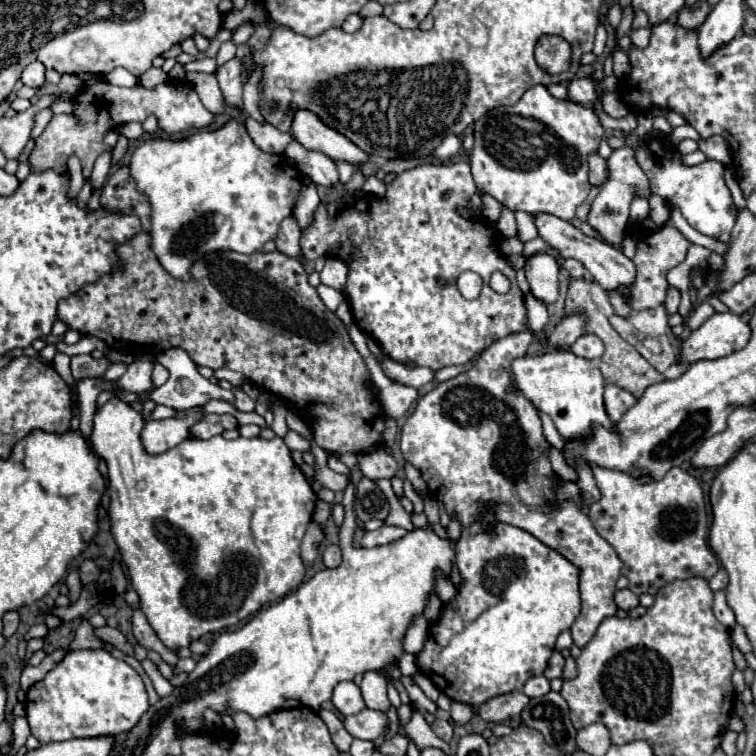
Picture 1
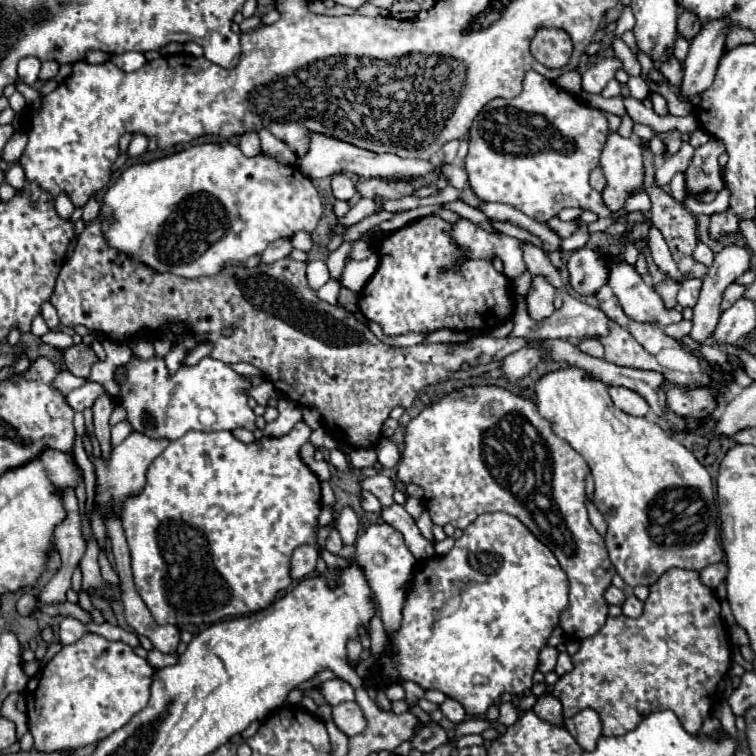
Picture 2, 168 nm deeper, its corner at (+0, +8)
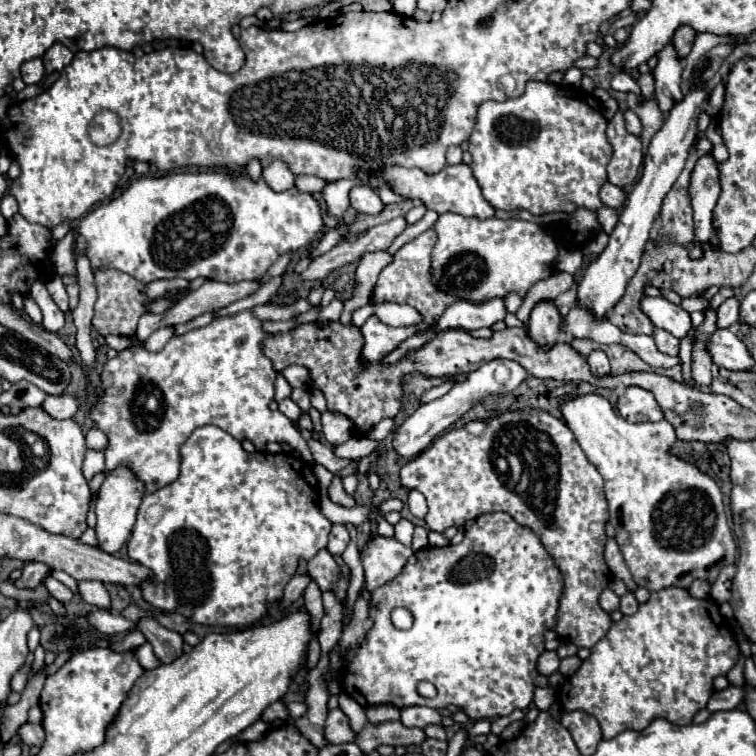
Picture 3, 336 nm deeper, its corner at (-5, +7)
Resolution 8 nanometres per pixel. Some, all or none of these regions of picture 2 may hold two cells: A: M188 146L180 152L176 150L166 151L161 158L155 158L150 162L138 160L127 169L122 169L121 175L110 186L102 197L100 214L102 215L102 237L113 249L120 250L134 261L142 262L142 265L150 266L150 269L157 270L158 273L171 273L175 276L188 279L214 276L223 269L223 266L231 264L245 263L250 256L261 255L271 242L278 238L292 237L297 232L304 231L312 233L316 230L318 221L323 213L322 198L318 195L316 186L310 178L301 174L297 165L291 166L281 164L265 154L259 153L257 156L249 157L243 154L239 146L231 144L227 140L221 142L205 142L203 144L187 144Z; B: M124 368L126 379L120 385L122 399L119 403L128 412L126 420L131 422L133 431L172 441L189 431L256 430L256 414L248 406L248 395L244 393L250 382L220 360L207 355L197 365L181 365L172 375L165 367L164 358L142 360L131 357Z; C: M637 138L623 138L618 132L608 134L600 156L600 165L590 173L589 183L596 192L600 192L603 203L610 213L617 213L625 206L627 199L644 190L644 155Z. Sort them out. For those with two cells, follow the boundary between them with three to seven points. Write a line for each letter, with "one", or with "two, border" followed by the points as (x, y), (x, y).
A: one
B: one
C: two, border (600, 164), (605, 181), (604, 188), (600, 193)

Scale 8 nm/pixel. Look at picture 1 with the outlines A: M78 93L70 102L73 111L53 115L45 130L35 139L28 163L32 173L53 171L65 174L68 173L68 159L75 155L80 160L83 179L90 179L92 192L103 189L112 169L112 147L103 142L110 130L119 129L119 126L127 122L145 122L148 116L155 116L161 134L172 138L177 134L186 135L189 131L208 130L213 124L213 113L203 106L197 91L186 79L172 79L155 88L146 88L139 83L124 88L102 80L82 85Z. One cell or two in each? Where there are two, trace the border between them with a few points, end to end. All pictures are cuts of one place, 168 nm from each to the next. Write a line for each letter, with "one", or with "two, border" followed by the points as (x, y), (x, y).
A: two, border (109, 153), (104, 151), (94, 161), (90, 178)

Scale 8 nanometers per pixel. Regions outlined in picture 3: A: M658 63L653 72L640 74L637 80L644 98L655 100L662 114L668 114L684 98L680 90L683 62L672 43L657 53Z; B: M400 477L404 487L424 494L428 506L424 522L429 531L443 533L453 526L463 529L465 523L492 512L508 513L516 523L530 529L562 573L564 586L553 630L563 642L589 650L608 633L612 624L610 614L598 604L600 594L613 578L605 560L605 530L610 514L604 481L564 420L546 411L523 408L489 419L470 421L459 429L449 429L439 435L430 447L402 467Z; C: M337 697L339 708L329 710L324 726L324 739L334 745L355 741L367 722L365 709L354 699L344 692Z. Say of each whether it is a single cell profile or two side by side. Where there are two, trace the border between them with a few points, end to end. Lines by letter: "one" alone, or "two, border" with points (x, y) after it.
A: two, border (653, 72), (654, 86), (655, 99)
B: one
C: two, border (339, 708), (347, 718), (349, 728), (356, 736)

